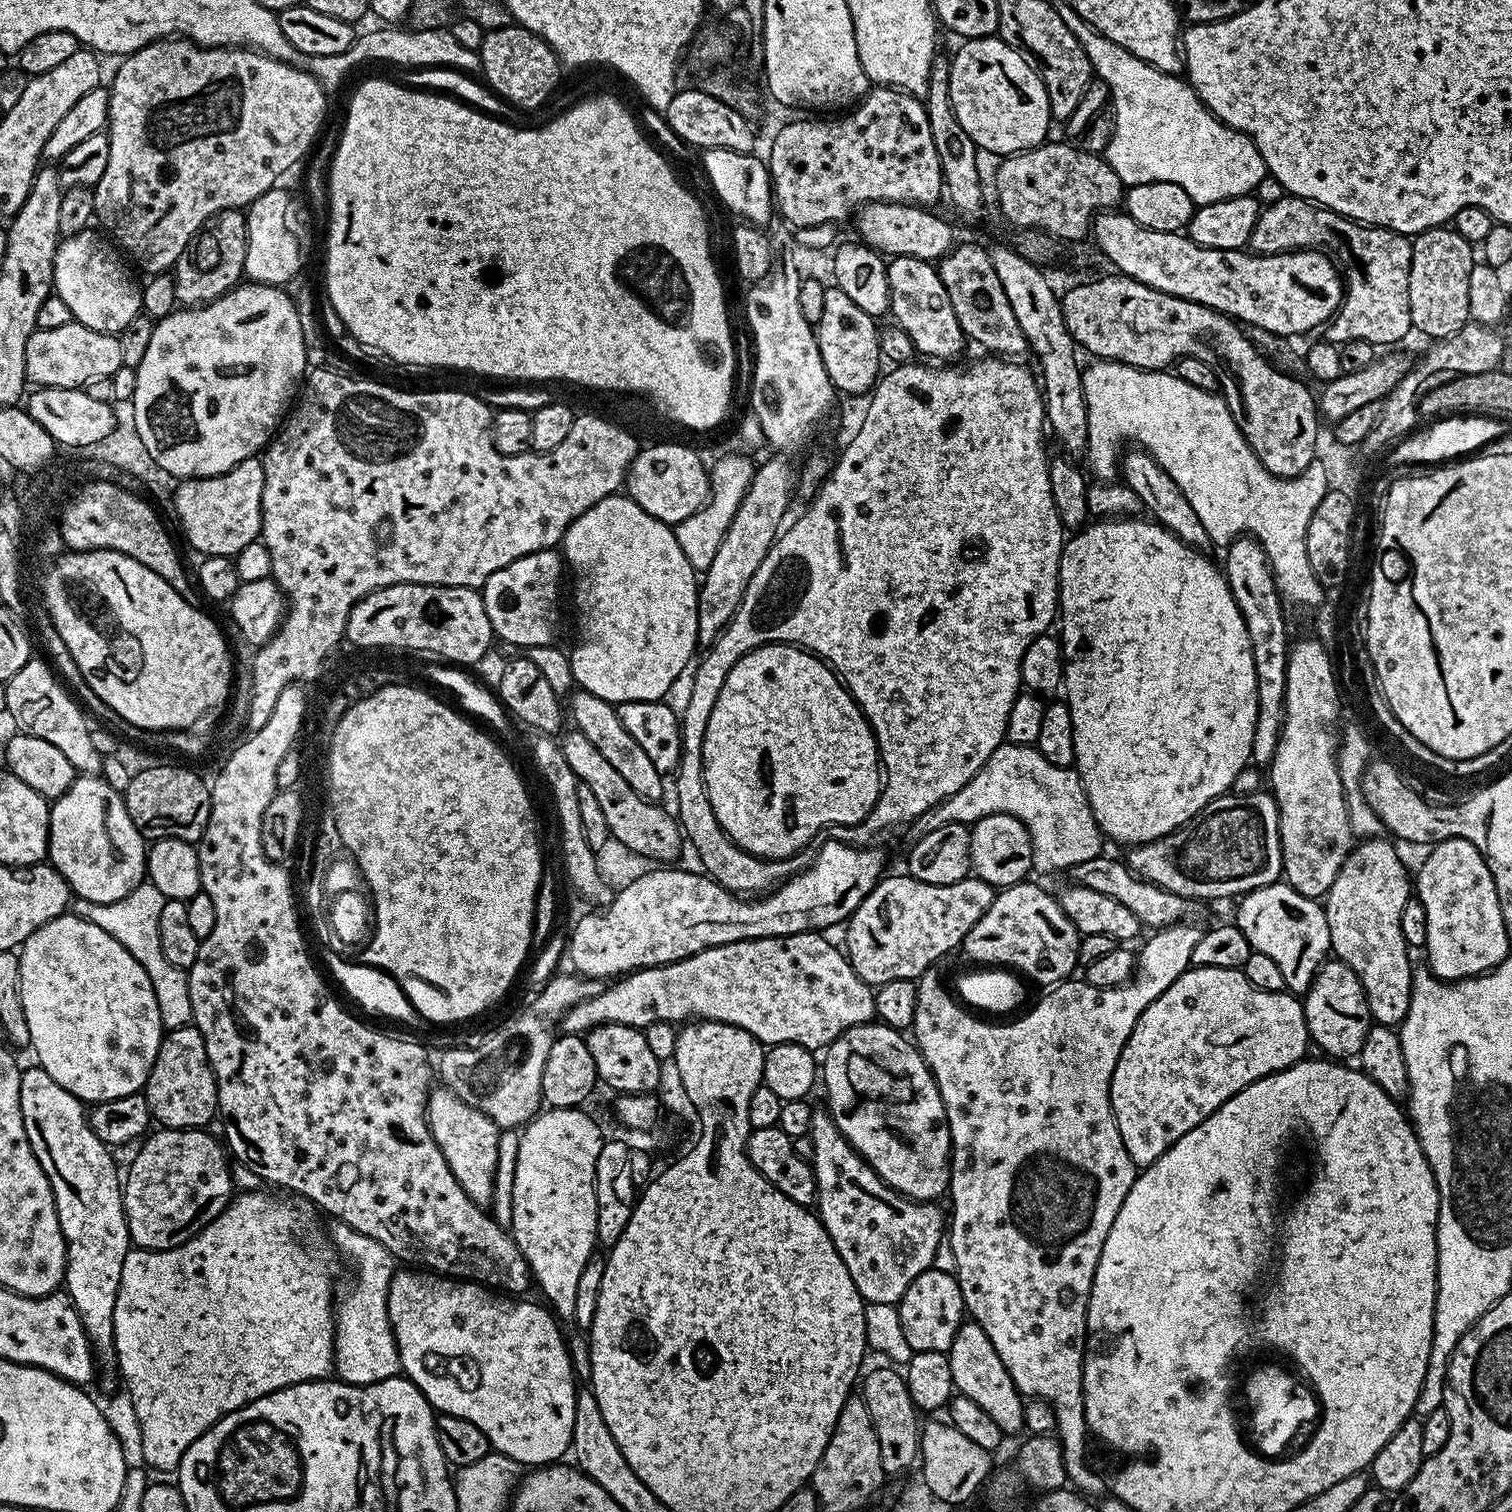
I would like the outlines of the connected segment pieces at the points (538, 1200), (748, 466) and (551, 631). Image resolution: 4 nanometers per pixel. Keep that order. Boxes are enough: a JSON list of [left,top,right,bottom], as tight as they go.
[[510,1107,606,1322],[674,456,754,570],[482,550,562,650]]

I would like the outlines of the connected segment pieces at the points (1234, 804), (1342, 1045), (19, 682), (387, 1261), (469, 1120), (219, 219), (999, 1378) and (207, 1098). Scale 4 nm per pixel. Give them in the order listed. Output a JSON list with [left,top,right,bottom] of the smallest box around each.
[[1126,790,1284,902],[1303,958,1374,1062],[6,656,104,775],[331,1222,401,1384],[428,1086,500,1207],[174,210,248,306],[946,1322,1025,1433],[142,1024,217,1128]]

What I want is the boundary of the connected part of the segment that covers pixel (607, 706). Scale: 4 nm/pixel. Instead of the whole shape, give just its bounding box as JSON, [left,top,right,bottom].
[566,690,664,803]

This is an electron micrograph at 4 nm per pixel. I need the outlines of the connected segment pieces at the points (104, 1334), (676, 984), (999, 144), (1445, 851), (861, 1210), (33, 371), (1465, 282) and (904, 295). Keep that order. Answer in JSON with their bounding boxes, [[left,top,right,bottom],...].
[[20,1066,130,1392],[563,932,876,1052],[950,36,1053,158],[1414,836,1510,982],[810,1110,946,1305],[25,322,123,388],[1410,226,1473,338],[886,256,966,362]]

